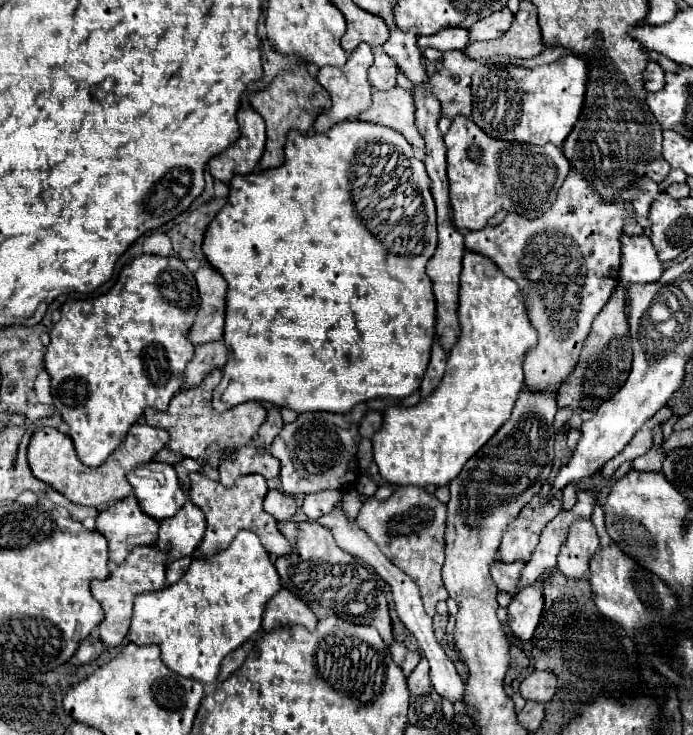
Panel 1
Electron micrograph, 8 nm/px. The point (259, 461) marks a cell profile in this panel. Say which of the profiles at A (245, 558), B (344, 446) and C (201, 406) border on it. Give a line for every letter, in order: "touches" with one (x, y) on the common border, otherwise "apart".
A: apart
B: touches (278, 461)
C: touches (229, 452)

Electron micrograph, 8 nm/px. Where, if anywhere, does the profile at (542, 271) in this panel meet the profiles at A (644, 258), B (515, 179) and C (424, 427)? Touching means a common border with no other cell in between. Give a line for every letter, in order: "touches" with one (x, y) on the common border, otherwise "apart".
A: touches (620, 257)
B: touches (548, 207)
C: touches (523, 303)

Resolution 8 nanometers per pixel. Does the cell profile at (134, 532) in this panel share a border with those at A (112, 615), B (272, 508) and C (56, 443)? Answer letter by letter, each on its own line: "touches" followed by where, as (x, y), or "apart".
A: touches (132, 551)
B: apart
C: touches (119, 500)

